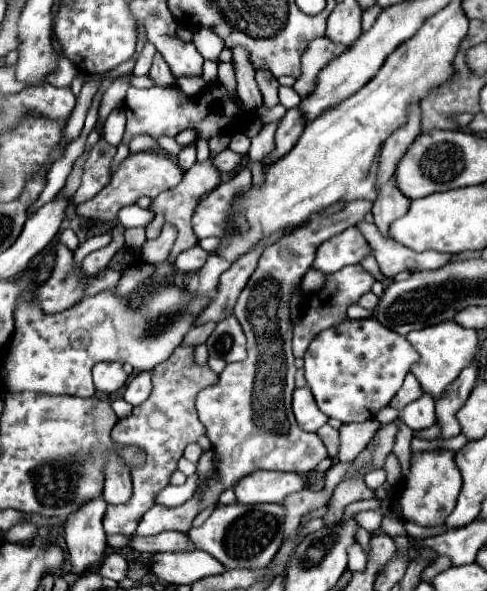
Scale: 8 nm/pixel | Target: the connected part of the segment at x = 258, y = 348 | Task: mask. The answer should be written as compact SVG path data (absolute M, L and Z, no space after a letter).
M366 200L348 202L340 212L324 218L316 218L294 228L290 234L282 236L274 244L266 246L262 258L258 260L256 272L250 276L246 288L242 290L238 304L234 306L234 316L238 318L246 340L248 356L242 362L232 362L224 368L214 386L204 388L196 398L198 418L206 428L206 436L212 442L214 454L218 456L216 478L210 478L206 490L200 496L192 496L182 506L176 508L150 508L140 524L140 536L154 536L166 530L188 532L196 514L218 502L222 490L232 488L240 478L254 470L280 470L306 474L314 470L326 456L326 446L316 434L304 432L292 414L292 392L294 392L294 356L292 356L292 322L290 322L290 296L298 288L302 276L312 266L316 248L340 234L342 230L358 224L370 212L374 204Z

